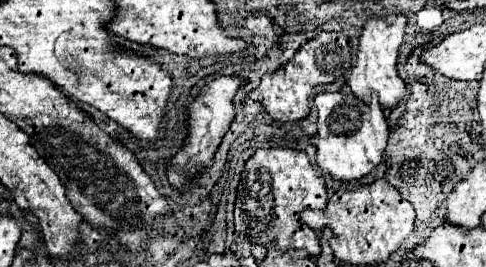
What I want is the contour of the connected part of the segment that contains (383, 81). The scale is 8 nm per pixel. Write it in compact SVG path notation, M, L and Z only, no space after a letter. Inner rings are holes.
M386 16L382 20L368 20L366 28L362 30L360 42L358 42L358 54L356 64L352 66L352 74L348 78L348 86L352 88L354 96L358 96L362 102L370 104L372 94L378 94L382 108L394 108L406 94L406 84L398 76L398 50L402 46L404 38L404 16Z

